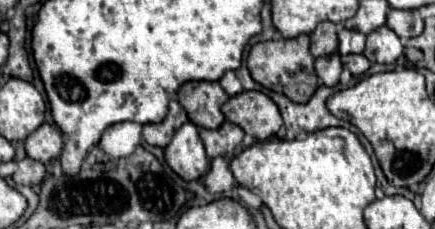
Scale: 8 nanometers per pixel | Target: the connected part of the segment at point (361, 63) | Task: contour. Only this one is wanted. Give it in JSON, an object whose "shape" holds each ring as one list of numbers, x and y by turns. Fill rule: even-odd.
{"shape":[[347,54,347,56,341,56,341,62,343,66,353,74,353,76,359,76,363,72,369,70,369,60,363,56,363,54]]}

